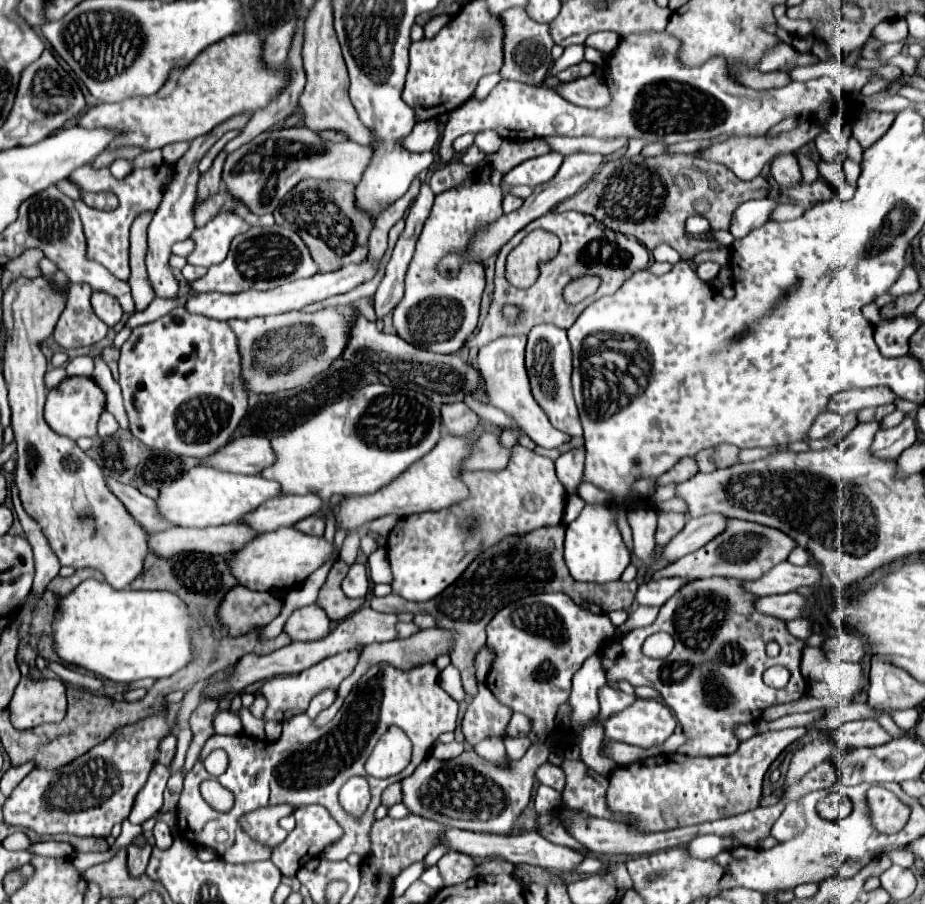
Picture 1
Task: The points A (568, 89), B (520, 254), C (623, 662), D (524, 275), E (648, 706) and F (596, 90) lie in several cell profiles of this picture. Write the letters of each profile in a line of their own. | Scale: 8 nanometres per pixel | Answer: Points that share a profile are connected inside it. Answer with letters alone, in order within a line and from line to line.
A F
B D
C
E

